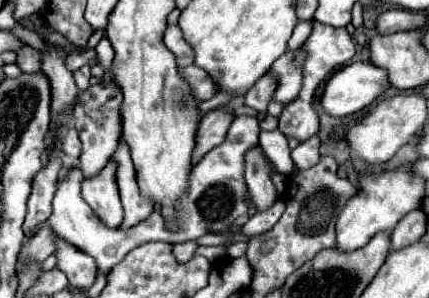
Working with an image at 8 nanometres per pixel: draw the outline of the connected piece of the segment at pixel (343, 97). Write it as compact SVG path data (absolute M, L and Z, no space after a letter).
M356 61L328 79L320 103L330 115L346 117L374 103L388 87L390 79L382 67Z

